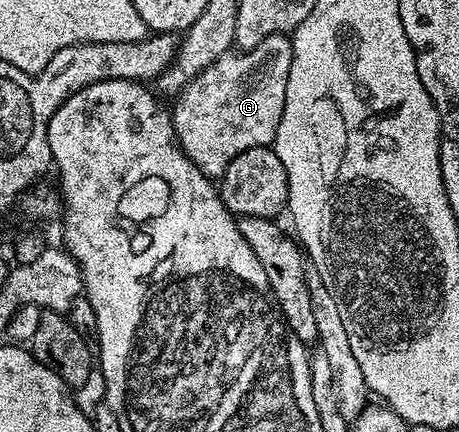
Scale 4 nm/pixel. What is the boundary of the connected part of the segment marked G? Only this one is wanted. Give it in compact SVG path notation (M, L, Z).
M273 34L251 50L221 54L177 95L175 102L178 103L172 106L172 117L178 145L210 179L221 179L228 164L232 164L232 160L240 156L240 152L248 152L248 148L270 146L273 143L284 112L288 72L292 68L293 59L293 41L285 34Z

